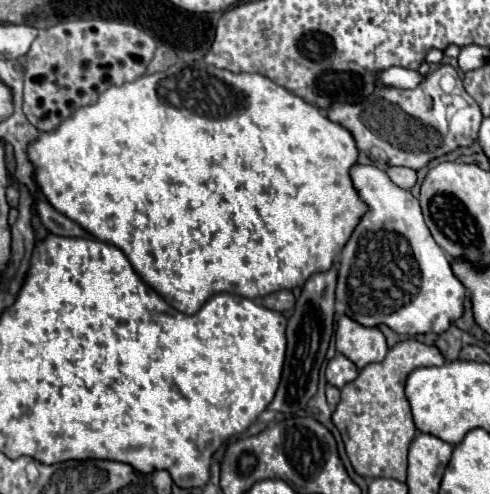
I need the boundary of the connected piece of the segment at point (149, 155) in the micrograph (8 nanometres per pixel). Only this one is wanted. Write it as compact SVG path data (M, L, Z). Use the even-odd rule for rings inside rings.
M202 60L192 64L176 62L164 72L146 74L140 80L108 88L98 96L96 104L78 108L56 130L42 132L26 152L28 160L34 164L36 184L50 206L78 222L90 236L120 248L128 256L136 274L148 286L152 286L176 310L188 314L198 312L200 306L216 292L236 292L238 296L254 300L278 290L302 286L308 276L326 272L332 266L334 258L344 246L344 240L348 240L352 228L356 228L356 220L360 220L364 214L364 204L360 204L360 196L356 196L348 176L348 168L358 162L358 150L352 134L346 128L332 124L332 120L328 120L318 108L304 104L304 100L300 100L296 94L280 88L260 74L232 74L228 70L208 66Z

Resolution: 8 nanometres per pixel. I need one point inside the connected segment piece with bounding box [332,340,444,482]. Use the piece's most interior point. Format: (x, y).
(373, 416)

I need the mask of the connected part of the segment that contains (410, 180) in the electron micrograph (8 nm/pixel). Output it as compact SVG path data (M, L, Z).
M388 166L386 174L388 174L388 178L390 178L396 186L400 186L400 188L404 188L404 190L410 190L410 188L416 184L416 172L414 172L412 168Z

